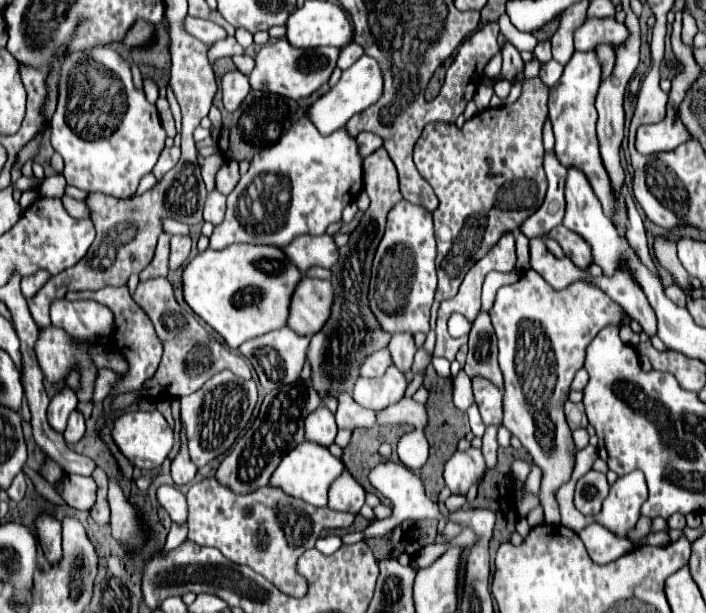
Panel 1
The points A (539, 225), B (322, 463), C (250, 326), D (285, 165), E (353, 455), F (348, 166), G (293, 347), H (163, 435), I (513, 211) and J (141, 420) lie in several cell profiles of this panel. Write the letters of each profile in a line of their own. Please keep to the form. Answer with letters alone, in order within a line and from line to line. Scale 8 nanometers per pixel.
A
B
C
D F
E
G
H J
I

